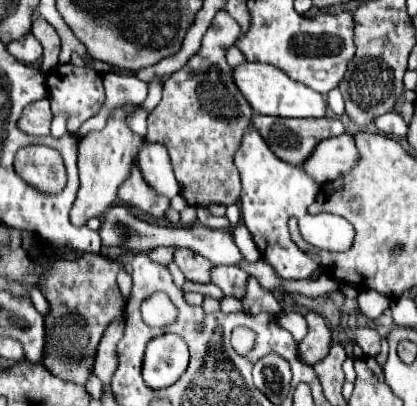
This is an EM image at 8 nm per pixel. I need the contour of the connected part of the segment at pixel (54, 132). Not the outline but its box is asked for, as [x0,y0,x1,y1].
[50,113,67,138]

